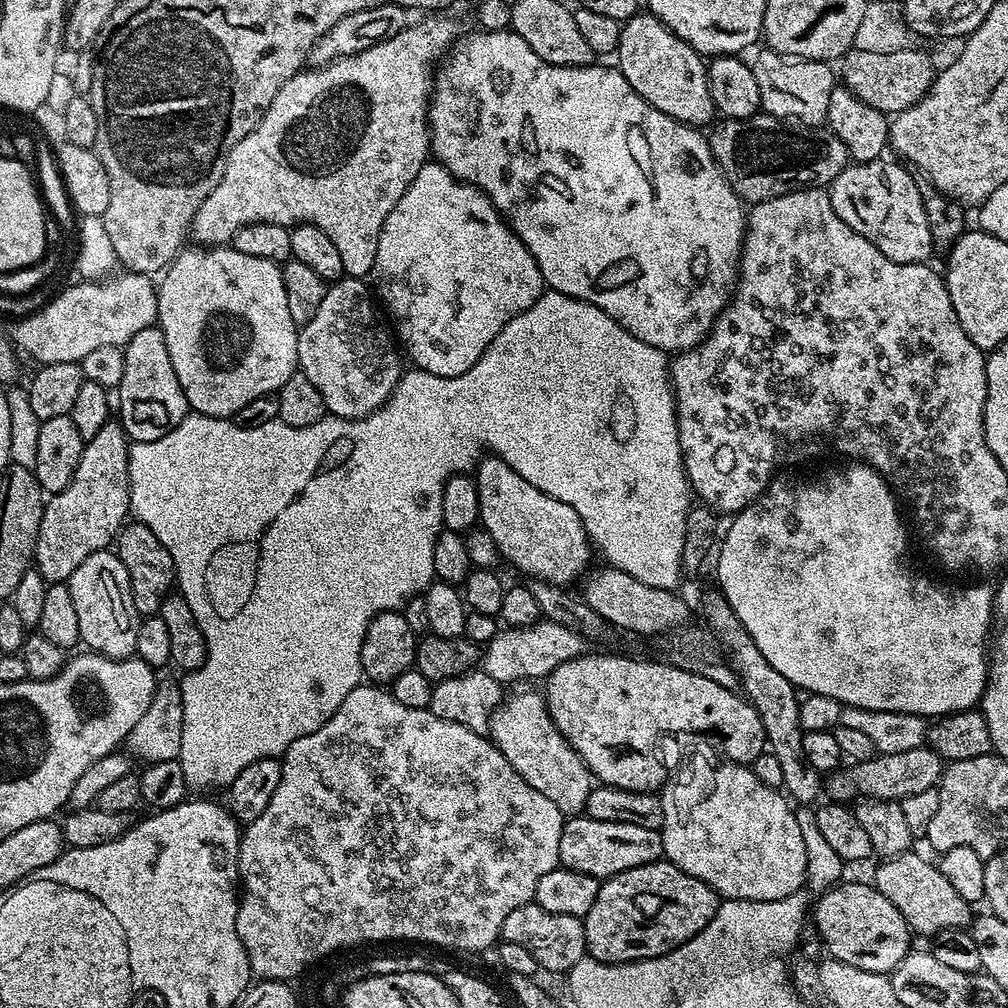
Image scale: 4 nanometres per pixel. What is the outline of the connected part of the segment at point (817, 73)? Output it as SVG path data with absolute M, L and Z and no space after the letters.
M764 50L754 60L761 109L769 116L777 116L779 120L795 122L800 126L823 125L828 119L830 94L834 87L832 72L828 68L831 67L822 60L798 60Z

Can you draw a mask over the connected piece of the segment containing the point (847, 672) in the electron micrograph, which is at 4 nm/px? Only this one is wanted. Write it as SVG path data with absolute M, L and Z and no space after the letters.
M852 462L847 466L849 468L844 468L841 472L828 472L825 476L800 480L797 484L792 480L773 479L758 499L735 513L731 517L732 525L720 544L720 557L716 560L719 591L730 602L742 626L746 626L750 638L754 638L758 650L762 650L762 658L766 658L766 662L770 662L770 666L774 666L774 670L778 670L782 678L786 678L805 693L828 695L844 706L883 712L915 712L925 718L939 718L950 712L975 709L980 703L980 697L984 695L984 687L988 681L990 629L994 624L993 585L976 584L965 592L943 592L940 588L928 588L923 596L904 565L908 540L904 537L904 524L900 521L899 510L896 509L897 497L893 489L877 469L859 462Z

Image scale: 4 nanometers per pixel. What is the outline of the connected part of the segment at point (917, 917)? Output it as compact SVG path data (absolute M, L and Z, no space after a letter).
M909 850L880 862L876 868L874 887L883 896L890 898L890 902L894 902L898 914L902 914L913 933L932 938L936 936L935 932L947 933L949 930L963 929L970 920L970 905L958 895L954 886L950 886L950 882L946 882L933 861L931 864L914 853L915 851Z

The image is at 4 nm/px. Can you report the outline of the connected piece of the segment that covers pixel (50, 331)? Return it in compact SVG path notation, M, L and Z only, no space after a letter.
M125 271L124 276L117 280L109 279L107 282L75 282L65 292L60 292L45 308L29 311L28 315L15 321L16 329L11 329L10 339L25 357L33 356L37 365L57 364L70 362L75 364L84 359L90 350L98 350L98 346L127 344L138 330L151 328L157 323L156 319L156 293L157 285L149 277L140 272Z

